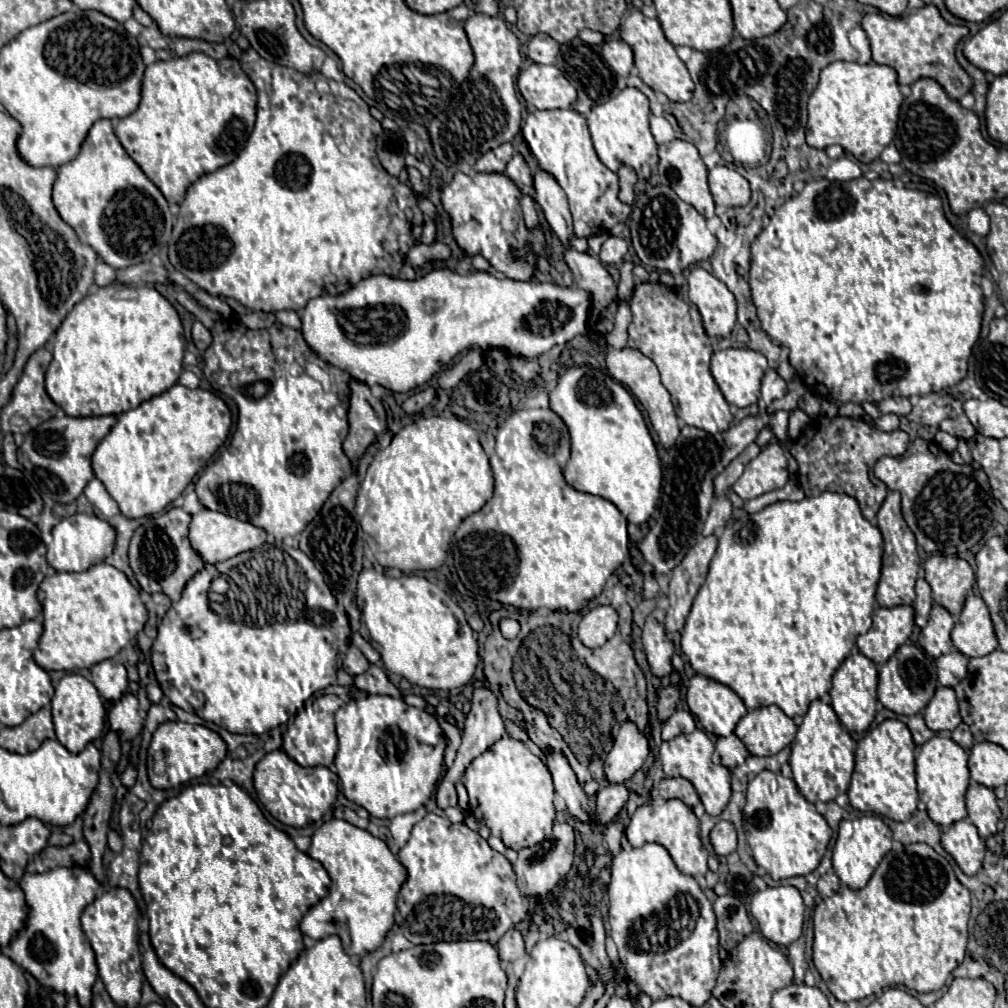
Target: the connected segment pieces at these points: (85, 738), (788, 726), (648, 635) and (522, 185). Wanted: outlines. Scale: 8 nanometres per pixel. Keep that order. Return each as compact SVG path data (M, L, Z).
M66 674L58 682L56 694L52 698L52 718L54 718L58 742L64 744L70 752L80 752L88 742L96 740L102 734L104 716L106 716L106 710L102 706L100 694L96 692L90 680L86 680L80 674Z
M764 706L740 718L734 732L751 755L774 756L790 746L796 736L796 724L778 706Z
M656 608L642 628L642 646L648 658L648 664L656 676L666 676L672 672L670 658L674 654L672 642L666 638L664 632L664 610Z
M514 152L514 156L512 156L512 160L510 160L510 162L506 165L504 173L508 176L508 178L510 178L510 180L517 184L518 188L522 192L522 195L528 195L533 192L532 172L531 169L528 168L528 164L524 162L522 154Z

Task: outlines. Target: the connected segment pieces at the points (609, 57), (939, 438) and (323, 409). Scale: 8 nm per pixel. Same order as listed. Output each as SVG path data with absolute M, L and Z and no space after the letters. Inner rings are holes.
M610 36L604 40L601 46L601 56L608 67L611 70L614 68L620 76L628 76L634 66L632 48L616 36Z
M938 430L936 436L934 436L934 440L936 440L948 454L952 454L952 452L958 448L958 438L956 438L956 436L950 436L948 432Z
M218 320L210 332L212 332L212 344L204 352L202 372L214 390L234 398L234 402L238 404L238 422L236 422L238 432L234 432L230 440L232 446L221 452L198 476L195 482L198 500L204 508L260 526L278 540L286 536L298 536L306 528L306 524L320 512L324 500L330 496L336 484L340 484L340 480L348 476L352 468L348 456L342 450L342 440L348 432L346 408L348 408L348 382L352 378L348 372L340 370L340 382L334 382L334 378L338 378L338 368L320 360L318 354L304 342L302 334L284 324L274 324L268 330L250 330L240 322ZM306 362L316 362L330 376L334 376L332 392L324 392L320 382L310 378L302 370L298 372L298 376L290 374L292 364L304 368ZM230 450L234 450L234 454L240 458L246 470L244 476L246 480L240 486L224 486L224 454L230 454Z

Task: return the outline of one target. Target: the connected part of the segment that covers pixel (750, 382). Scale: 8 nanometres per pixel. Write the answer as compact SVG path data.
M728 348L712 354L710 370L726 402L746 408L760 398L760 380L768 362L750 348Z

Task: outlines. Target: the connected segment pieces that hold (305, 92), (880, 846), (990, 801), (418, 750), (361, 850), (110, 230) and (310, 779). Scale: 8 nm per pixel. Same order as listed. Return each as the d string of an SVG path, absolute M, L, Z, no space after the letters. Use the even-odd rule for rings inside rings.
M248 48L242 54L240 64L242 64L242 70L248 74L248 78L252 80L252 84L256 86L256 92L258 92L258 108L256 108L254 130L252 130L246 146L242 148L242 152L238 154L238 158L234 162L230 162L230 164L210 172L210 174L200 176L186 190L186 196L180 204L178 222L172 230L172 244L170 244L170 250L168 250L170 264L178 272L182 272L186 278L190 278L196 286L206 290L208 294L234 298L242 306L250 308L252 312L258 312L258 310L262 310L262 312L302 310L306 306L306 302L316 298L316 296L336 294L336 292L346 290L346 284L336 284L338 278L346 278L348 286L350 286L354 282L360 282L364 278L364 274L366 276L372 276L372 274L398 276L408 248L414 242L418 242L420 234L422 234L422 212L416 206L416 194L412 192L412 188L406 186L406 184L400 184L398 178L392 178L388 172L384 172L382 164L376 158L376 136L378 136L378 132L382 132L382 124L376 118L372 118L370 106L352 88L348 88L344 82L334 82L334 80L326 80L330 94L318 98L320 92L318 92L316 84L320 80L324 80L324 76L320 72L300 74L292 68L284 68L280 64L272 64L272 62L264 60L252 48Z
M878 816L842 820L840 832L836 838L836 846L834 846L834 856L832 856L832 866L834 866L834 872L840 878L840 882L850 888L856 888L856 890L864 888L866 882L870 880L872 872L880 864L880 860L890 850L890 844L892 844L892 832Z
M970 782L966 792L966 810L970 822L978 828L982 838L996 834L996 824L1000 820L1000 808L996 804L996 796L990 788Z
M368 696L368 702L350 700L336 712L340 748L336 768L344 796L366 808L374 818L394 818L422 808L442 774L446 738L436 718L392 696Z
M332 818L324 822L312 836L312 846L308 856L318 860L330 874L332 896L340 896L340 908L344 908L344 920L348 920L348 930L352 936L352 954L366 956L376 950L386 932L394 924L396 896L406 880L406 870L392 856L388 846L372 836L368 830L362 830L346 820Z
M98 120L78 156L68 164L58 168L58 178L54 182L52 200L62 220L76 230L80 240L96 250L96 254L114 268L128 268L140 262L148 262L162 248L162 232L164 232L164 212L168 212L168 202L162 192L148 180L148 176L140 170L140 166L126 154L122 144L118 142L110 120Z
M276 750L264 756L264 760L256 764L256 772L254 772L254 786L258 792L258 800L276 820L294 828L304 828L308 824L322 820L322 816L336 802L336 796L338 796L336 782L338 782L338 776L328 768L324 766L304 768L296 764L292 758L288 758L284 750Z

